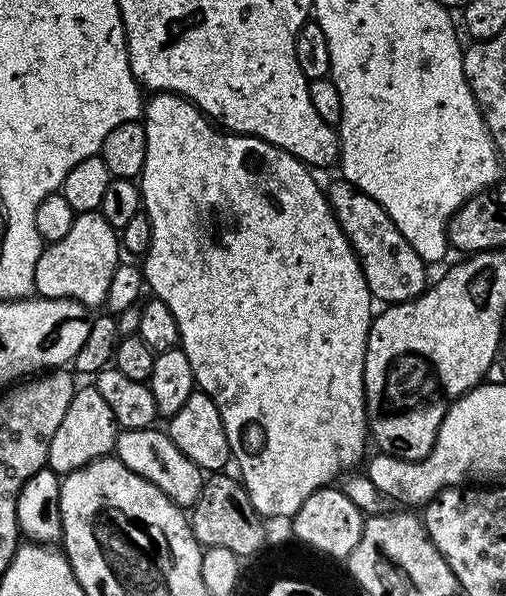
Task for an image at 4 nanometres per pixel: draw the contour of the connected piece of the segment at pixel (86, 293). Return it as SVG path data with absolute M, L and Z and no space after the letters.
M98 211L75 214L70 231L59 241L41 248L38 267L34 267L35 292L50 299L77 301L85 307L103 306L110 278L121 261L122 246L117 230L106 223L104 216Z

